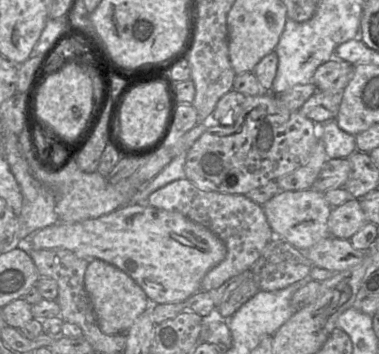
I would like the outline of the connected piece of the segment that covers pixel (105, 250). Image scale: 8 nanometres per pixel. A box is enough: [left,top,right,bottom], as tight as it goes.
[17,202,226,305]

